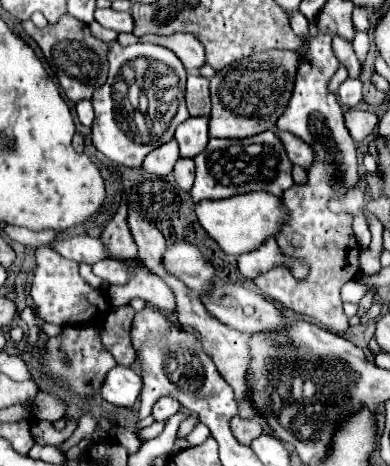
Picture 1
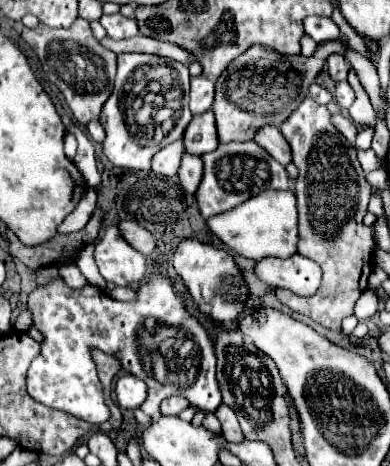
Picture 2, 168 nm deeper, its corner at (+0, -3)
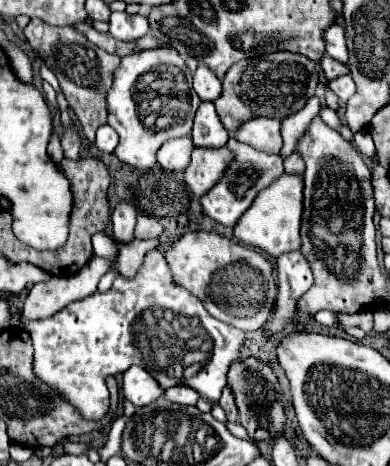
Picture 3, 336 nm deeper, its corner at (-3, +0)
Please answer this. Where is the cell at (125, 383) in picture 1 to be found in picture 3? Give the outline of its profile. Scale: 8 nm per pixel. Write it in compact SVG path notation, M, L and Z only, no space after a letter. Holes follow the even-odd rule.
M131 366L123 374L123 396L139 408L161 398L163 390L147 370L143 370L141 366Z

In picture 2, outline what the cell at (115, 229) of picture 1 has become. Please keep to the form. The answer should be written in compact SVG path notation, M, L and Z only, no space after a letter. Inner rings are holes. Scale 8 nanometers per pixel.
M120 221L120 231L122 231L124 239L136 251L140 251L144 257L152 255L154 247L156 247L156 239L154 239L154 235L148 229L144 229L142 225L138 225L134 221Z

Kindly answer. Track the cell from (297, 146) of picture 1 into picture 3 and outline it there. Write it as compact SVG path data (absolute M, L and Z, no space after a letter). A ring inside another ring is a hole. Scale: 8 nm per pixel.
M253 118L239 126L239 130L235 132L235 138L267 154L279 154L283 148L279 126L281 124L275 118Z

